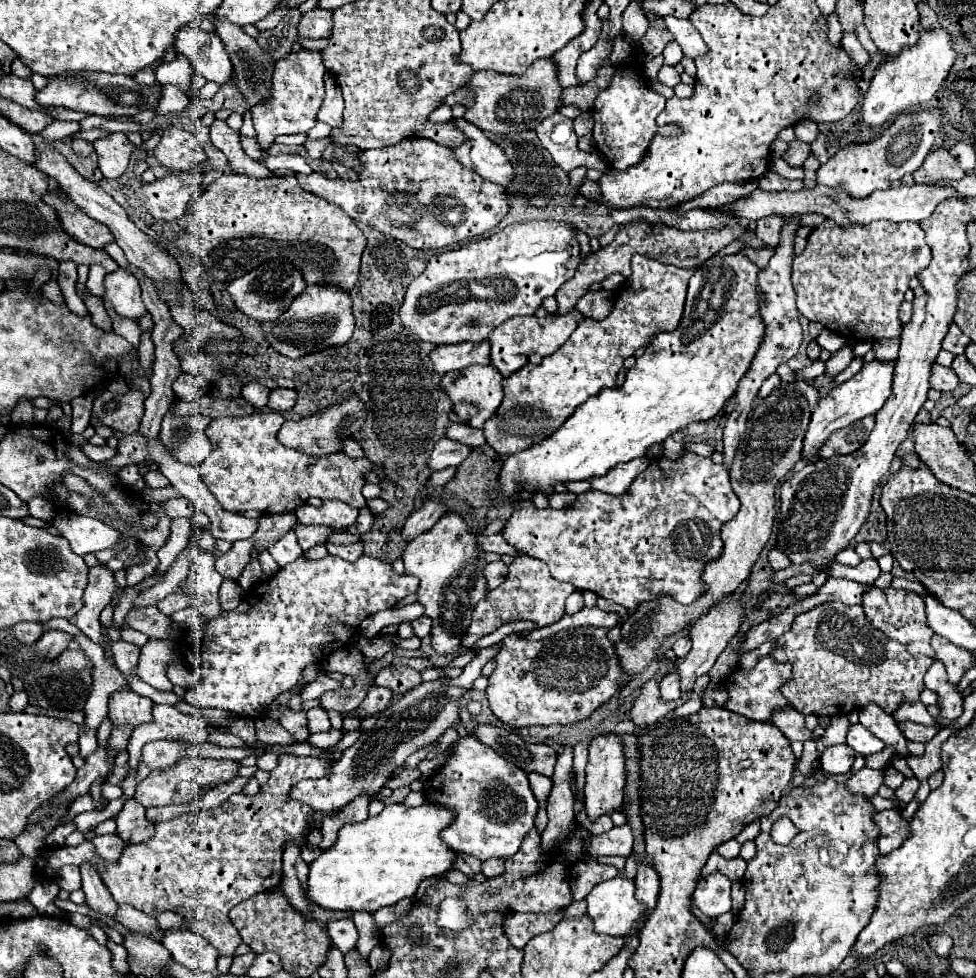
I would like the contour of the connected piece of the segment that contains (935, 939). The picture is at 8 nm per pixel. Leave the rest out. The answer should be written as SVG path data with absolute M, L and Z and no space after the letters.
M936 933L928 937L928 942L939 957L947 958L949 956L949 951L953 945L953 940L951 937L948 937L947 934Z

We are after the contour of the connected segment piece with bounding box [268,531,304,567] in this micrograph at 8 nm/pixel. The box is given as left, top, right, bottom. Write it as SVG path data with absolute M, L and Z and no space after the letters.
M290 531L290 533L286 533L278 543L274 543L274 545L268 549L268 553L276 559L276 563L278 563L280 567L284 567L284 565L288 565L290 561L298 559L304 551L300 549L300 545L298 545L298 541L296 541L294 531Z

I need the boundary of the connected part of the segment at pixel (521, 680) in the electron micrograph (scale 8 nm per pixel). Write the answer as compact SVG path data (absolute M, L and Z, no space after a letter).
M570 627L540 641L526 641L516 633L510 633L502 639L502 649L496 655L496 669L488 679L486 695L492 713L506 725L568 725L590 717L592 711L596 711L602 703L610 701L618 693L620 681L628 681L628 677L622 673L618 657L614 653L614 645L606 639L606 629L602 627Z

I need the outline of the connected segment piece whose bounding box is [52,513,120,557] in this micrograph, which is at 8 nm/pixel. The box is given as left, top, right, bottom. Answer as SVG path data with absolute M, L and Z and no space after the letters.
M76 513L56 517L52 527L58 531L58 535L62 535L64 539L70 541L70 547L80 557L84 557L86 553L96 553L96 551L108 549L120 537L120 533L116 529L104 525L102 521L92 519L92 517L82 517Z

